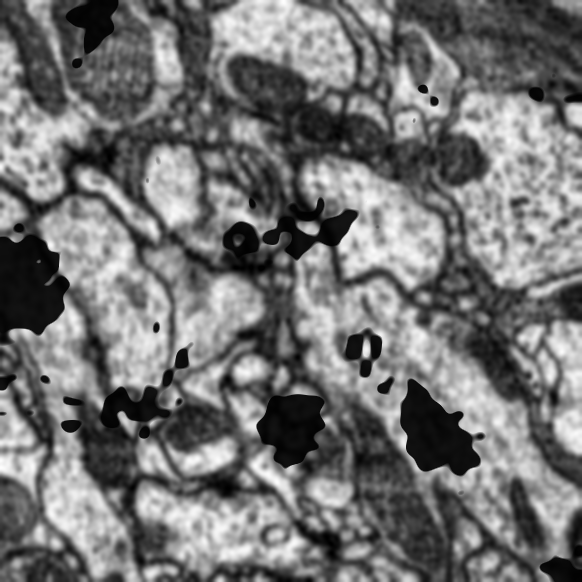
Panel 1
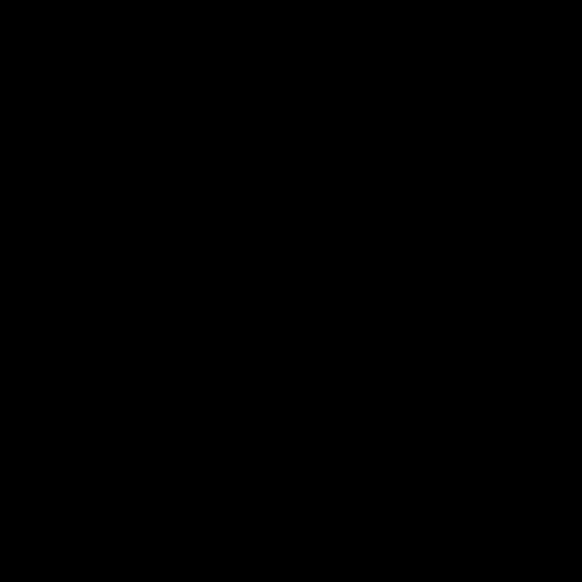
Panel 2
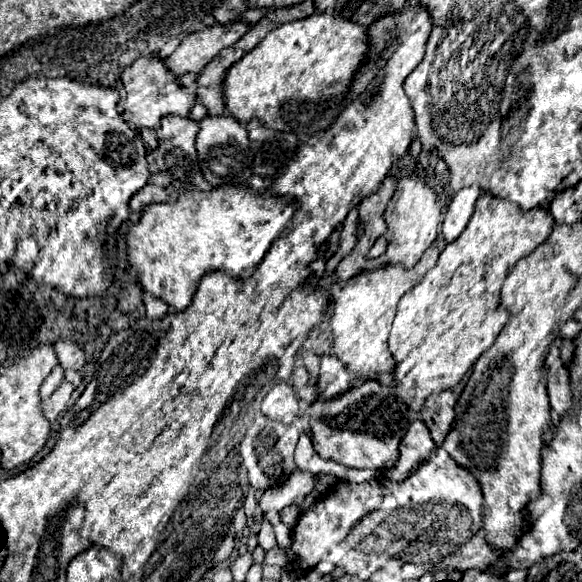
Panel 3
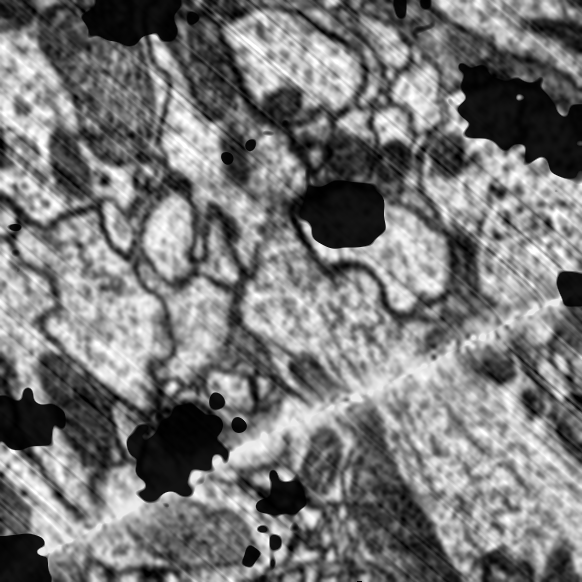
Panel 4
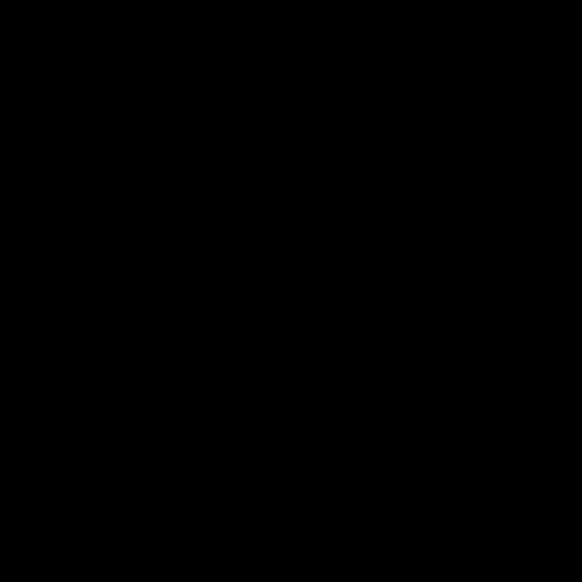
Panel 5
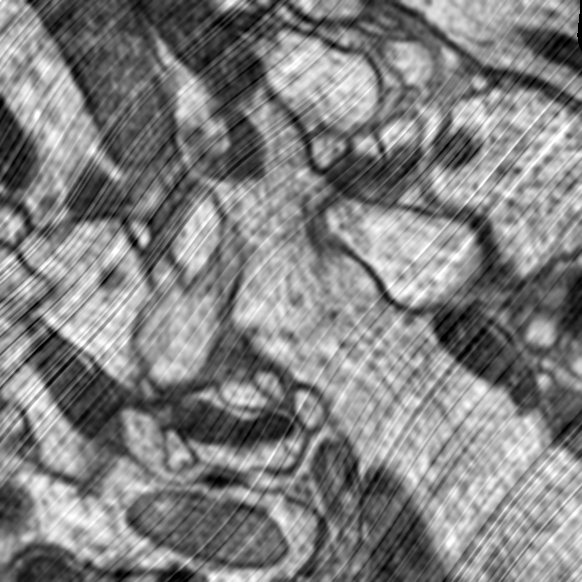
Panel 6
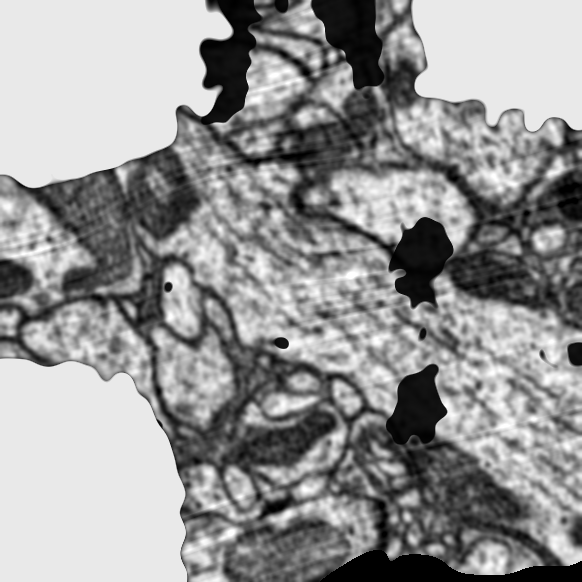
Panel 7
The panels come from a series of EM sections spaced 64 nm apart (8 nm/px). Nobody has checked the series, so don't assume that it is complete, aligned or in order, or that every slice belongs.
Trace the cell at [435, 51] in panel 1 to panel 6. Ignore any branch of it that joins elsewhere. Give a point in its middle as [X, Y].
[432, 113]

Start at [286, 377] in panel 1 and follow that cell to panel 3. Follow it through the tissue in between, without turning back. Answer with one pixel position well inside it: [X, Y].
[300, 377]

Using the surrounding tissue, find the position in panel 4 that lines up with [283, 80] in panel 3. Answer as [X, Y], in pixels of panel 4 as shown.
[294, 69]

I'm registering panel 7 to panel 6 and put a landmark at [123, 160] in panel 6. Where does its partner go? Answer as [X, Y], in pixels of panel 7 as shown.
[96, 250]

